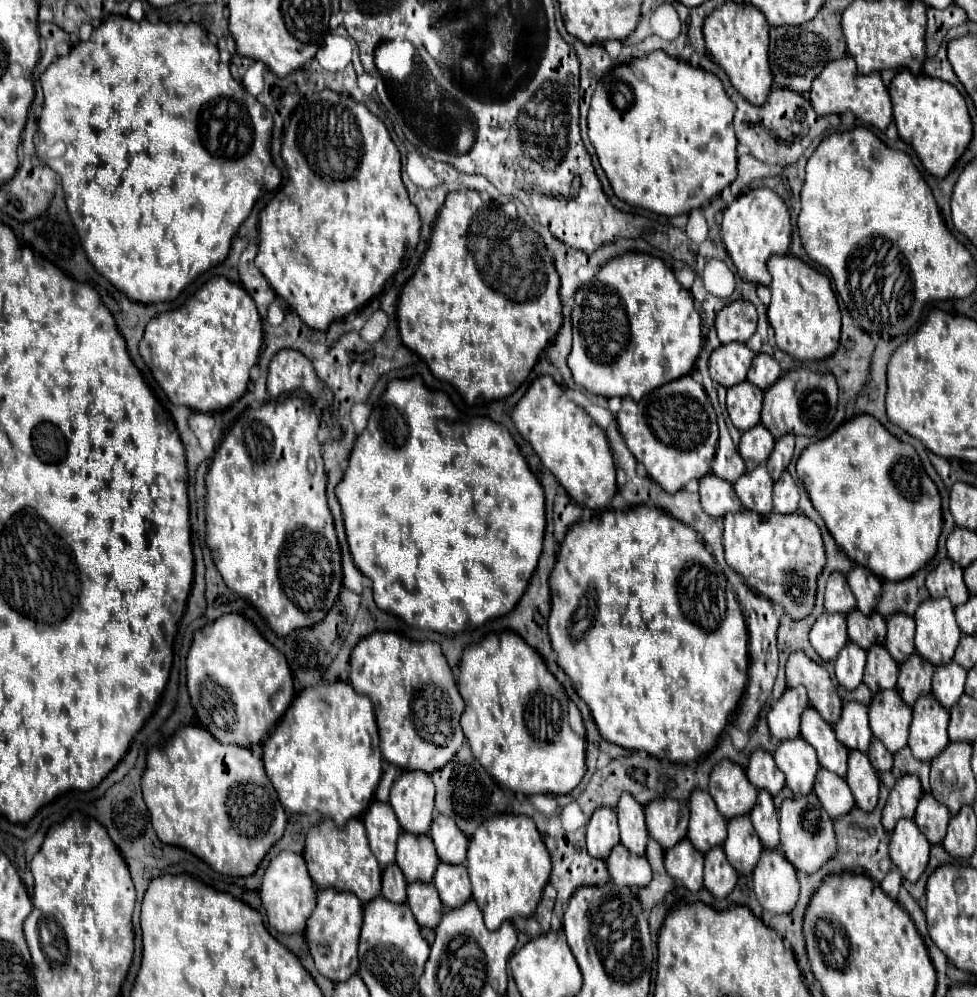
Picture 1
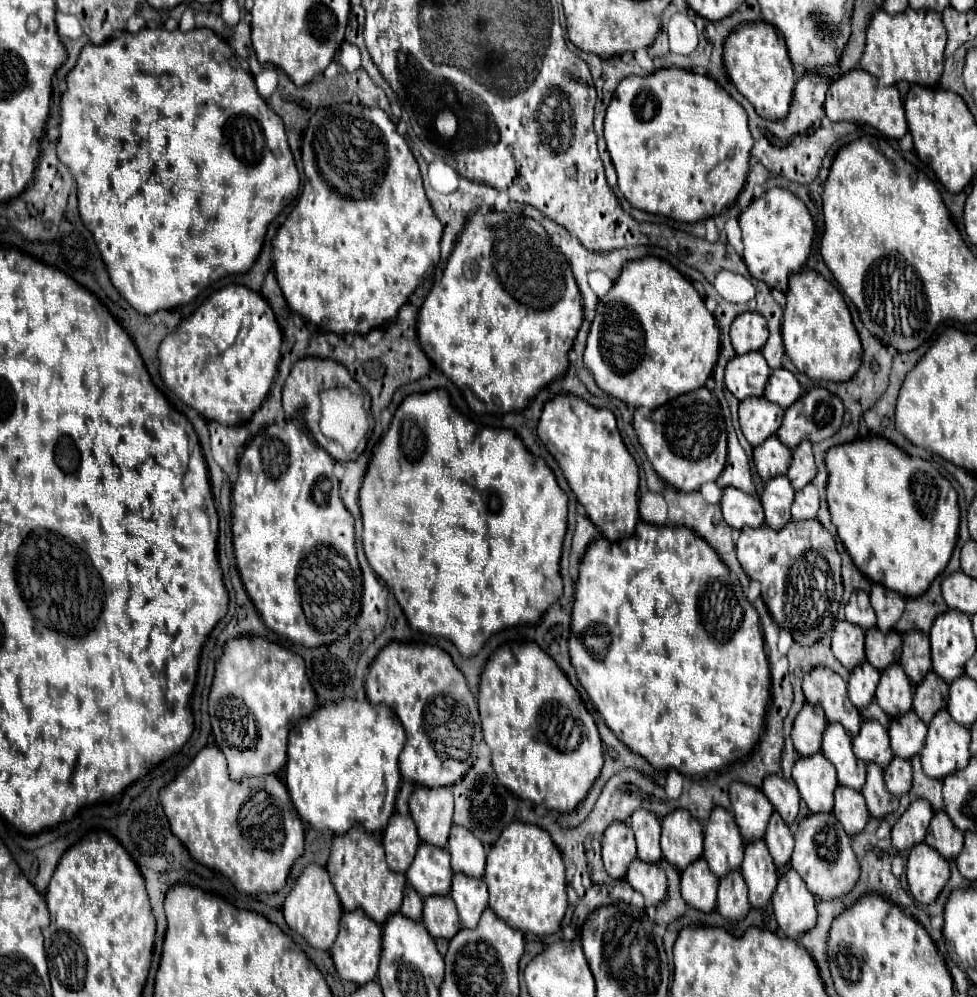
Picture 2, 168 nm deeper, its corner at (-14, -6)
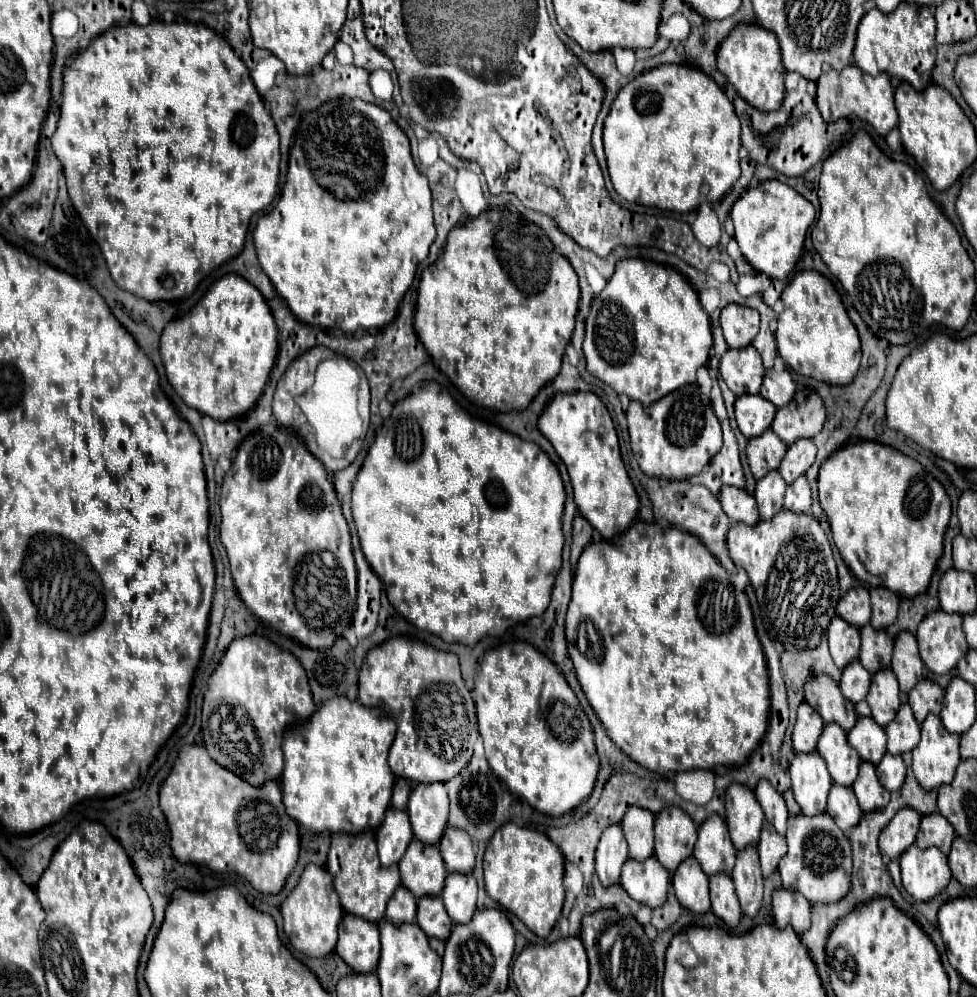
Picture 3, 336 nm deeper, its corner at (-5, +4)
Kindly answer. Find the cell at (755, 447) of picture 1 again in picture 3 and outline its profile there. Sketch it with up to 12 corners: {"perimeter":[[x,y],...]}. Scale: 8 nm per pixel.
{"perimeter":[[772,429],[748,439],[746,457],[756,479],[778,469],[786,445]]}

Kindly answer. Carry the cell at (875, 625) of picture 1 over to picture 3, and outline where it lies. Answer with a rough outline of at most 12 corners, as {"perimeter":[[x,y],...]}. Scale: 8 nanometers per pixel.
{"perimeter":[[872,625],[860,629],[860,663],[876,673],[890,665],[894,639]]}

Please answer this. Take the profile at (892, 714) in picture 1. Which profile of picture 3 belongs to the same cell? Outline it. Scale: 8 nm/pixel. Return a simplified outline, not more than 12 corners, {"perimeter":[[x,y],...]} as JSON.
{"perimeter":[[908,703],[884,727],[888,753],[904,755],[918,743],[920,725]]}

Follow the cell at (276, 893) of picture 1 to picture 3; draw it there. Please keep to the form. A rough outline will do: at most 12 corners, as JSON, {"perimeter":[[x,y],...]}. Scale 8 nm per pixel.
{"perimeter":[[308,865],[282,901],[296,951],[334,949],[344,911],[324,867]]}

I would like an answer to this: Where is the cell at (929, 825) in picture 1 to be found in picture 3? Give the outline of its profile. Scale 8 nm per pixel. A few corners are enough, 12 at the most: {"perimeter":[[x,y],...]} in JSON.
{"perimeter":[[940,813],[924,815],[916,845],[950,851],[954,827]]}

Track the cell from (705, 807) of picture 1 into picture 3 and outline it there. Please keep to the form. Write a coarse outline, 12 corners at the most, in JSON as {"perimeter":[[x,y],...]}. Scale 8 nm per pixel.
{"perimeter":[[714,813],[698,827],[694,857],[706,875],[730,873],[736,847]]}

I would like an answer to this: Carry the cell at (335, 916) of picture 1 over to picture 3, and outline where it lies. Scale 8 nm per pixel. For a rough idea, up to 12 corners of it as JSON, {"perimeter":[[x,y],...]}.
{"perimeter":[[344,913],[334,949],[356,973],[378,965],[376,923]]}

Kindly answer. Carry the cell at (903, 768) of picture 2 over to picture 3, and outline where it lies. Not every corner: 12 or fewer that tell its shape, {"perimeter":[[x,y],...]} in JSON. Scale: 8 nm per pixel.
{"perimeter":[[884,755],[876,767],[880,783],[900,789],[906,763],[900,755]]}

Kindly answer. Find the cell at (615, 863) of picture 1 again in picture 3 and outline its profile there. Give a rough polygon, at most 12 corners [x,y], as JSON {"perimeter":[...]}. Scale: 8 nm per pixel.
{"perimeter":[[656,857],[628,859],[620,885],[654,909],[666,901],[670,879]]}

